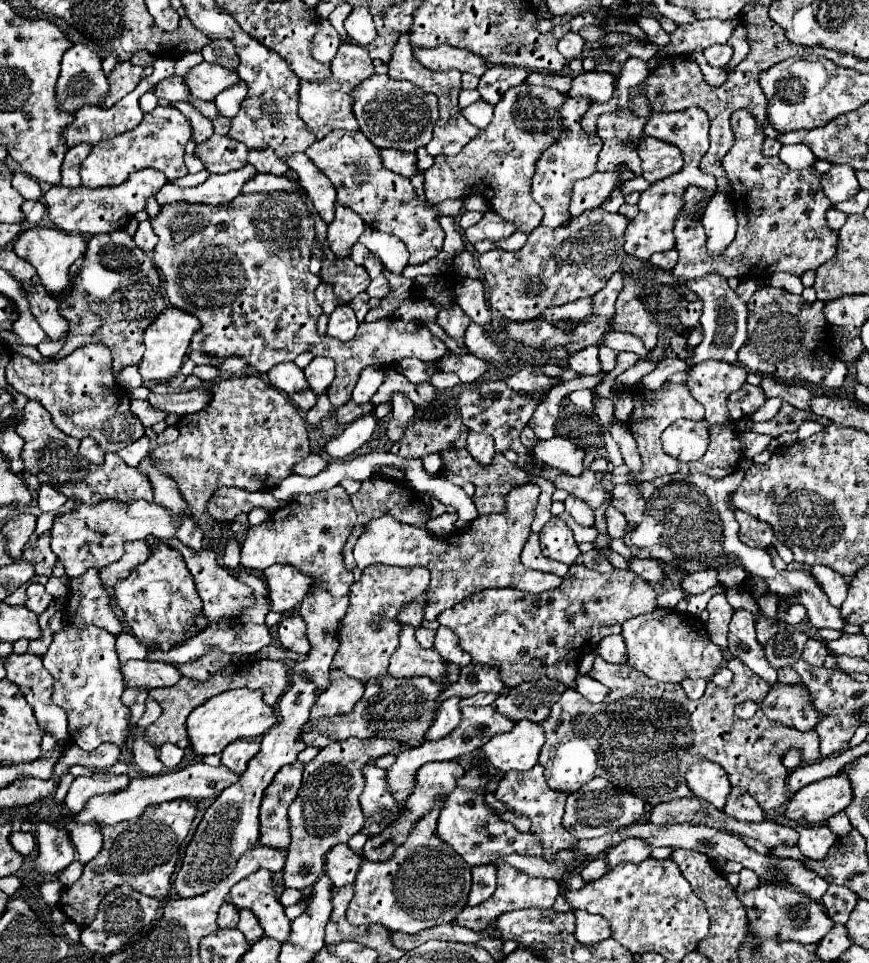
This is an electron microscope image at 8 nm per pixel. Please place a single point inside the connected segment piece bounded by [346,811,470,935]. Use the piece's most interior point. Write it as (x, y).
(425, 884)

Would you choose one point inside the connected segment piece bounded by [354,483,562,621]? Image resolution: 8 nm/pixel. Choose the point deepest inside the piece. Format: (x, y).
(487, 554)

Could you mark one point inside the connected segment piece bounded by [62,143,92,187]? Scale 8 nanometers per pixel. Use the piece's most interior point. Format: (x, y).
(71, 167)

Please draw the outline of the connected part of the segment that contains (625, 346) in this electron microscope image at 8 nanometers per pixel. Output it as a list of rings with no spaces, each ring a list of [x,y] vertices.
[[[612,331],[608,333],[608,337],[604,337],[602,341],[604,347],[610,347],[614,351],[632,351],[640,357],[648,357],[650,351],[642,345],[642,341],[630,333],[618,333],[618,331]]]

